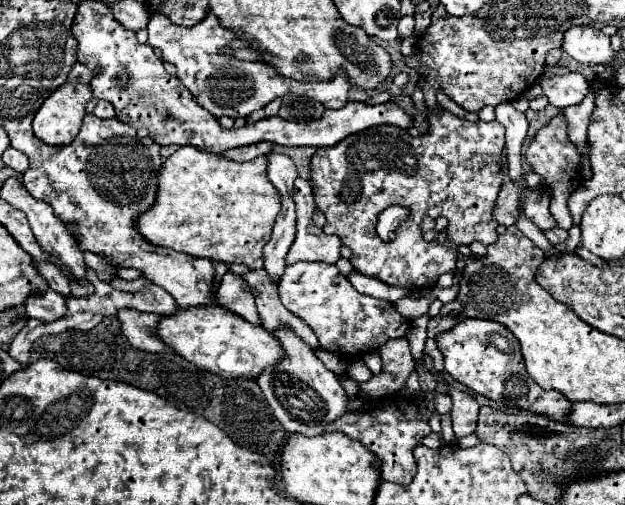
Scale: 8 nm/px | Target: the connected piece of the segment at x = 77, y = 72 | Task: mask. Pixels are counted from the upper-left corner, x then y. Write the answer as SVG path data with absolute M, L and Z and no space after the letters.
M76 63L68 75L68 81L80 81L80 83L90 83L92 79L92 71L88 71L86 65L80 65Z

